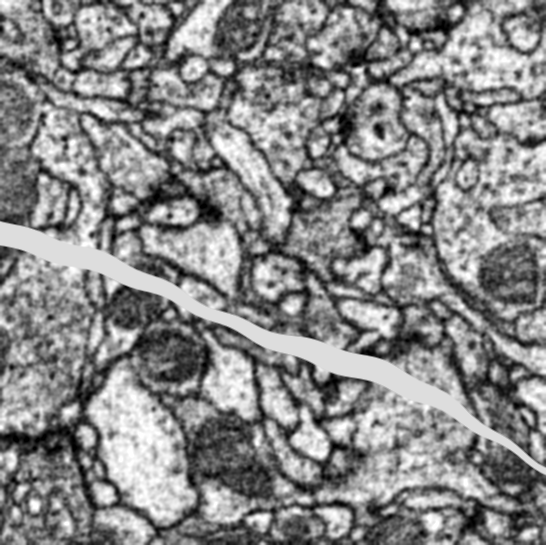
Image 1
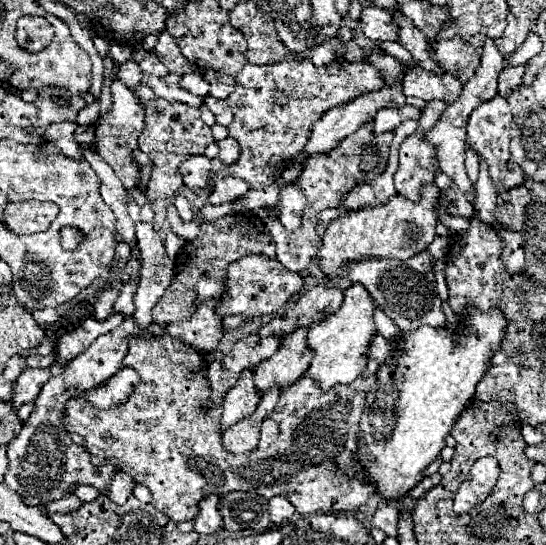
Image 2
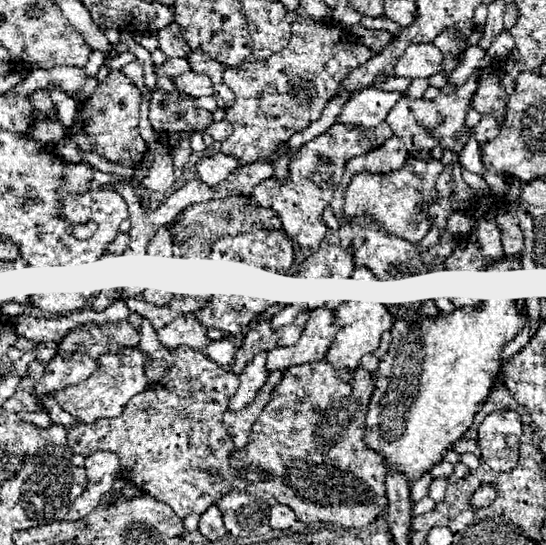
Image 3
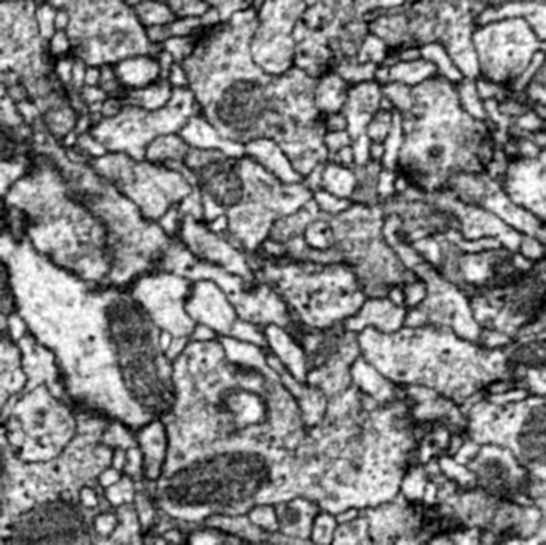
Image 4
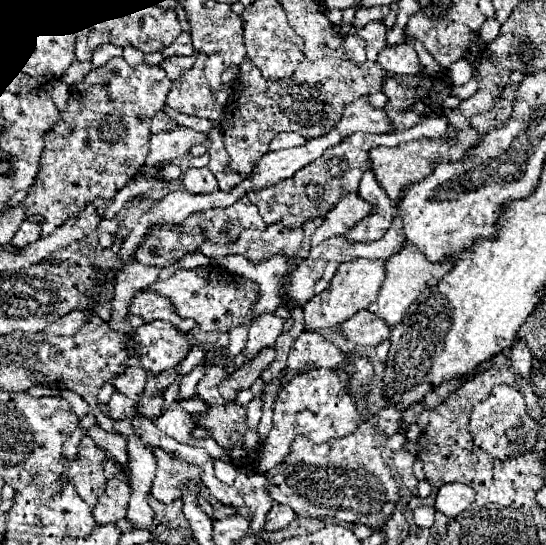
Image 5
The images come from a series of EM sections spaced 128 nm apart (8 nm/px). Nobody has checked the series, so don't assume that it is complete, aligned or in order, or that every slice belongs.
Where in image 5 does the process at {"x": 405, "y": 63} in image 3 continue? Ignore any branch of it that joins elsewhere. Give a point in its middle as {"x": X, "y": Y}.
{"x": 402, "y": 59}

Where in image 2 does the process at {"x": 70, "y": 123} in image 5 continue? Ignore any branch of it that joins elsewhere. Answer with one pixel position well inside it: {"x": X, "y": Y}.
{"x": 114, "y": 135}

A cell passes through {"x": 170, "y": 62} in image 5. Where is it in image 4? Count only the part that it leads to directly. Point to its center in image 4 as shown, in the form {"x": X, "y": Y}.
{"x": 359, "y": 73}

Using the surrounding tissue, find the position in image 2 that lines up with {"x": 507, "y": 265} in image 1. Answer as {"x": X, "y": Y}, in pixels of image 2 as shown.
{"x": 41, "y": 270}

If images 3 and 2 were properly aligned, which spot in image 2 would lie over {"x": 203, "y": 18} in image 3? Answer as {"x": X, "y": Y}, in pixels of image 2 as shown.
{"x": 203, "y": 29}

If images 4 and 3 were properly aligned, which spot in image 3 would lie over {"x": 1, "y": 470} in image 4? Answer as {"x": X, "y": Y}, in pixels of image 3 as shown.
{"x": 544, "y": 486}

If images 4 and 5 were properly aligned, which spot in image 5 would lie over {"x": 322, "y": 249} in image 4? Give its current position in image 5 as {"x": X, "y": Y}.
{"x": 223, "y": 249}

